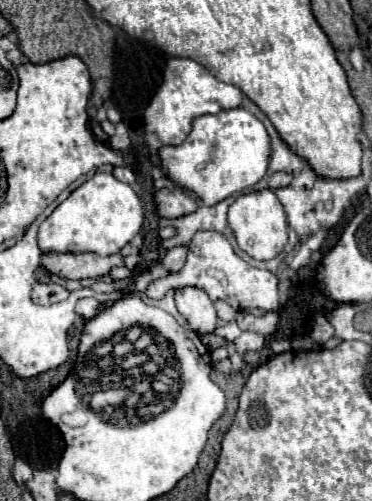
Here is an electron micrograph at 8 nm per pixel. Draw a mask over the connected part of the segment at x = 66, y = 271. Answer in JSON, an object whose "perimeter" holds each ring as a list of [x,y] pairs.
{"perimeter":[[[63,253],[63,255],[43,255],[43,267],[59,277],[65,279],[87,279],[87,277],[101,277],[107,275],[113,267],[125,265],[135,269],[139,263],[139,255],[123,257],[121,253],[99,257],[95,253]]]}

